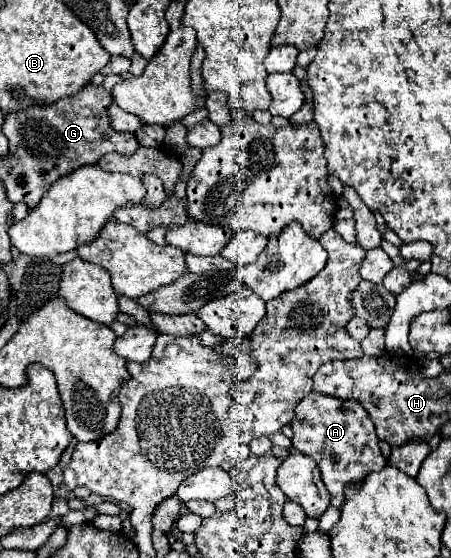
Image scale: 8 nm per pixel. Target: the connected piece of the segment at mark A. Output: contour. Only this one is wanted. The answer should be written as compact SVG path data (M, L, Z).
M310 392L296 406L296 416L290 426L294 430L292 446L316 460L334 508L342 508L342 504L346 502L346 486L360 484L366 474L382 470L388 464L380 452L376 428L372 426L372 420L368 418L364 406L356 400L340 400L334 396Z

